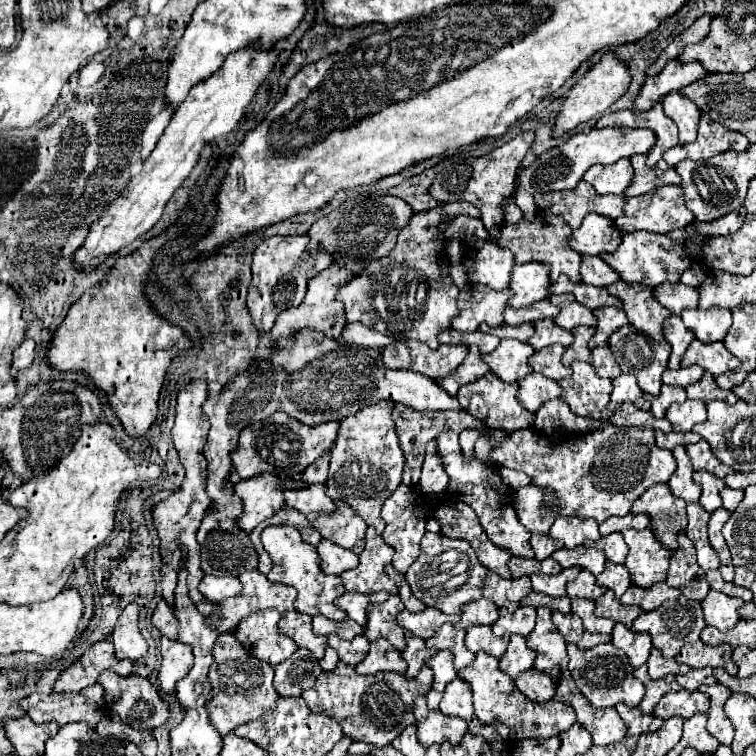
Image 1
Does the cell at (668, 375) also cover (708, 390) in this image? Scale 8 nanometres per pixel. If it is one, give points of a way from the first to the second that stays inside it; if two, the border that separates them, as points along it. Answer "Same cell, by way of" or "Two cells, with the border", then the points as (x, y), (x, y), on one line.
Two cells, with the border (685, 388), (687, 386), (690, 386), (691, 384), (696, 384), (697, 382), (699, 382), (699, 380), (701, 380), (701, 378), (703, 377), (704, 371)

